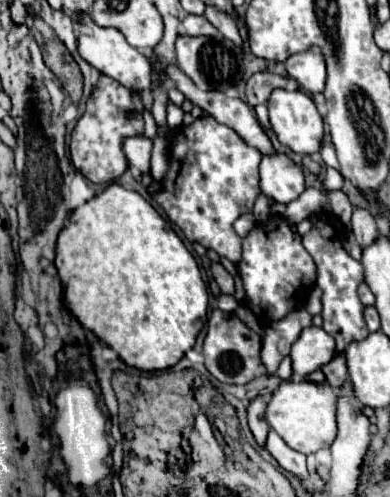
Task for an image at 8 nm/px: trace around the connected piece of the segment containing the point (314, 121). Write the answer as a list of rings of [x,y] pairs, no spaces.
[[[275,89],[267,101],[269,105],[269,121],[271,121],[271,129],[277,135],[277,139],[289,147],[295,153],[301,155],[311,155],[317,153],[321,147],[321,139],[323,139],[323,119],[311,99],[311,95],[303,93],[303,91],[285,91],[285,89]]]

